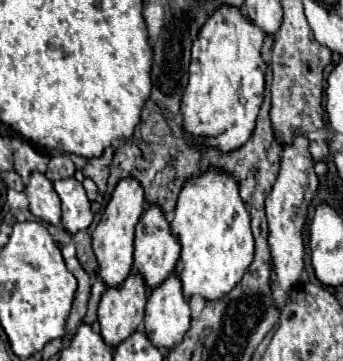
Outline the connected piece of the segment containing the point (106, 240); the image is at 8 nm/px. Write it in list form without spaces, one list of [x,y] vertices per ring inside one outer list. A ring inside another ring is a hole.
[[[122,179],[114,193],[110,203],[106,205],[100,223],[96,225],[92,233],[92,251],[96,255],[98,263],[98,277],[102,283],[108,285],[120,285],[128,273],[132,273],[132,251],[134,251],[134,227],[144,213],[144,191],[140,189],[140,183],[136,179]]]

